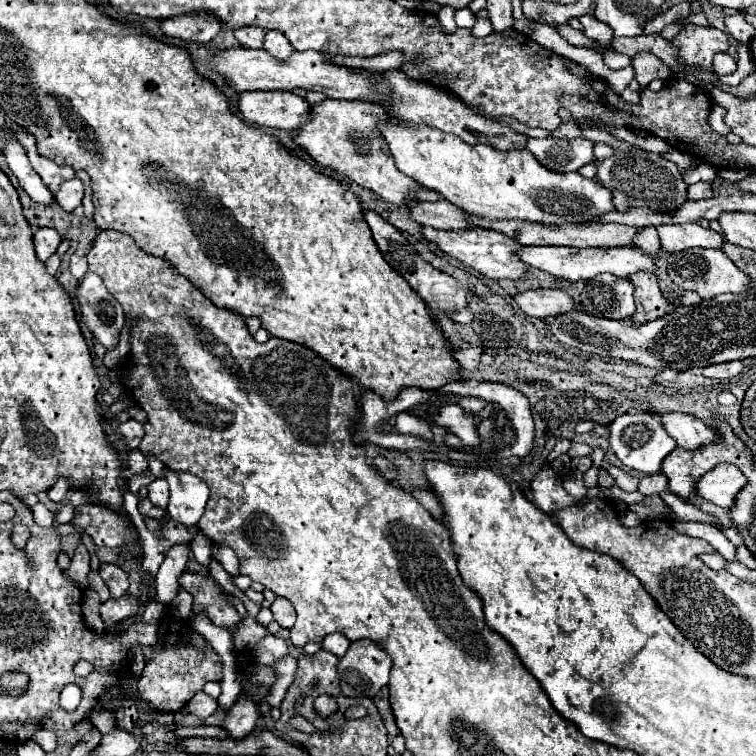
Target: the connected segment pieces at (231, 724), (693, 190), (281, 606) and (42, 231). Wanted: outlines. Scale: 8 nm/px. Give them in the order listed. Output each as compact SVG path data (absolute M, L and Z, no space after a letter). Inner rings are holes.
M240 696L238 702L226 712L222 728L226 730L228 738L242 740L256 728L256 720L258 720L258 706L252 700Z
M696 182L692 186L688 186L688 200L702 200L702 198L710 198L712 196L712 184L708 182Z
M276 598L270 606L272 614L274 614L274 620L282 626L282 628L292 628L294 622L296 622L296 612L294 612L294 606L290 604L290 600L286 598Z
M38 228L34 232L34 246L36 246L36 254L42 262L46 262L60 246L62 236L54 230L54 228Z

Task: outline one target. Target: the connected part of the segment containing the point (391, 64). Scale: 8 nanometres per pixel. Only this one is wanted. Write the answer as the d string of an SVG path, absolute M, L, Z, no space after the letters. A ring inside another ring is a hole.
M388 52L388 54L380 54L380 56L372 56L372 58L352 58L352 56L342 56L336 54L332 56L332 62L338 64L346 64L352 68L366 68L366 70L394 70L394 68L402 68L402 64L406 62L402 52Z

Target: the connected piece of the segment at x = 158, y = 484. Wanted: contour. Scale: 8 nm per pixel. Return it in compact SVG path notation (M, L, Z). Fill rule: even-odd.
M156 478L148 486L148 498L150 498L150 502L154 506L166 508L166 504L168 504L168 484L166 484L166 478Z

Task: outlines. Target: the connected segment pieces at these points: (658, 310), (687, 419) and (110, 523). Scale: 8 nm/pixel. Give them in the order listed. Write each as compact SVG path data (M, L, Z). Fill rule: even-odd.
M640 270L632 274L628 280L634 284L634 300L638 306L636 314L632 316L634 324L644 324L666 314L668 302L664 300L654 274Z
M664 412L664 414L660 414L660 422L662 422L664 430L668 432L668 436L672 436L676 440L676 444L686 450L706 446L706 444L714 442L714 436L716 436L716 432L712 428L708 428L702 420L698 420L690 414Z
M76 506L72 524L80 536L88 534L96 546L118 548L138 542L138 530L134 524L126 516L108 508L104 512L102 506Z

